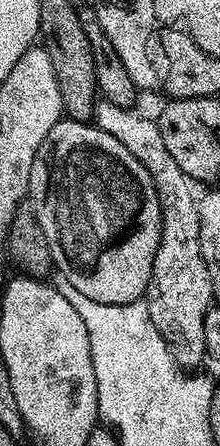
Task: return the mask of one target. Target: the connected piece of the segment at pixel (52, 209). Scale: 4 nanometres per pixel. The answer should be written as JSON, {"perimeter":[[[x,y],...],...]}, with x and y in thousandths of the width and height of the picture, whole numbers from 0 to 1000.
{"perimeter":[[[282,267],[227,285],[227,303],[191,312],[191,330],[173,330],[173,348],[155,348],[123,448],[227,545],[241,596],[291,612],[391,670],[427,670],[427,679],[568,684],[668,659],[736,527],[727,433],[682,383],[664,383],[518,303],[400,271]]]}

